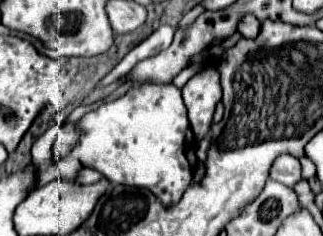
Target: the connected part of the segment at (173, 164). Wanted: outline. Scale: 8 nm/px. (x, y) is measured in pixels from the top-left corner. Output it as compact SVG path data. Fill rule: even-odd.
M142 84L140 88L132 88L128 94L120 96L116 100L104 102L98 106L98 110L82 116L80 130L84 134L82 134L76 154L82 162L82 166L102 172L112 184L146 188L152 194L156 194L164 204L176 204L182 198L188 184L192 182L194 168L196 168L196 152L194 152L196 140L190 132L182 94L174 84L170 84L170 86Z

